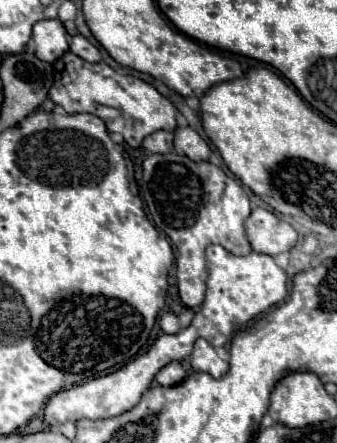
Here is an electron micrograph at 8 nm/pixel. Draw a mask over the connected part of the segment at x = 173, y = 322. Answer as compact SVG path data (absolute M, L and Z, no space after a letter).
M165 313L165 315L161 317L159 325L161 325L161 329L163 329L165 333L177 333L177 331L179 331L179 319L177 319L173 313Z

